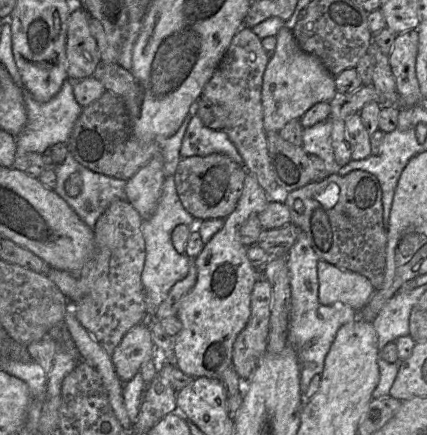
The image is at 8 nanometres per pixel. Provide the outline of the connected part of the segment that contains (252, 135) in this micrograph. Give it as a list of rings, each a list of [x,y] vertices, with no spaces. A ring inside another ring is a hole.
[[[240,28],[202,91],[202,98],[222,106],[227,112],[224,130],[244,160],[247,172],[253,173],[268,194],[278,187],[273,176],[263,125],[262,85],[270,58],[262,47],[261,39],[251,28]]]

